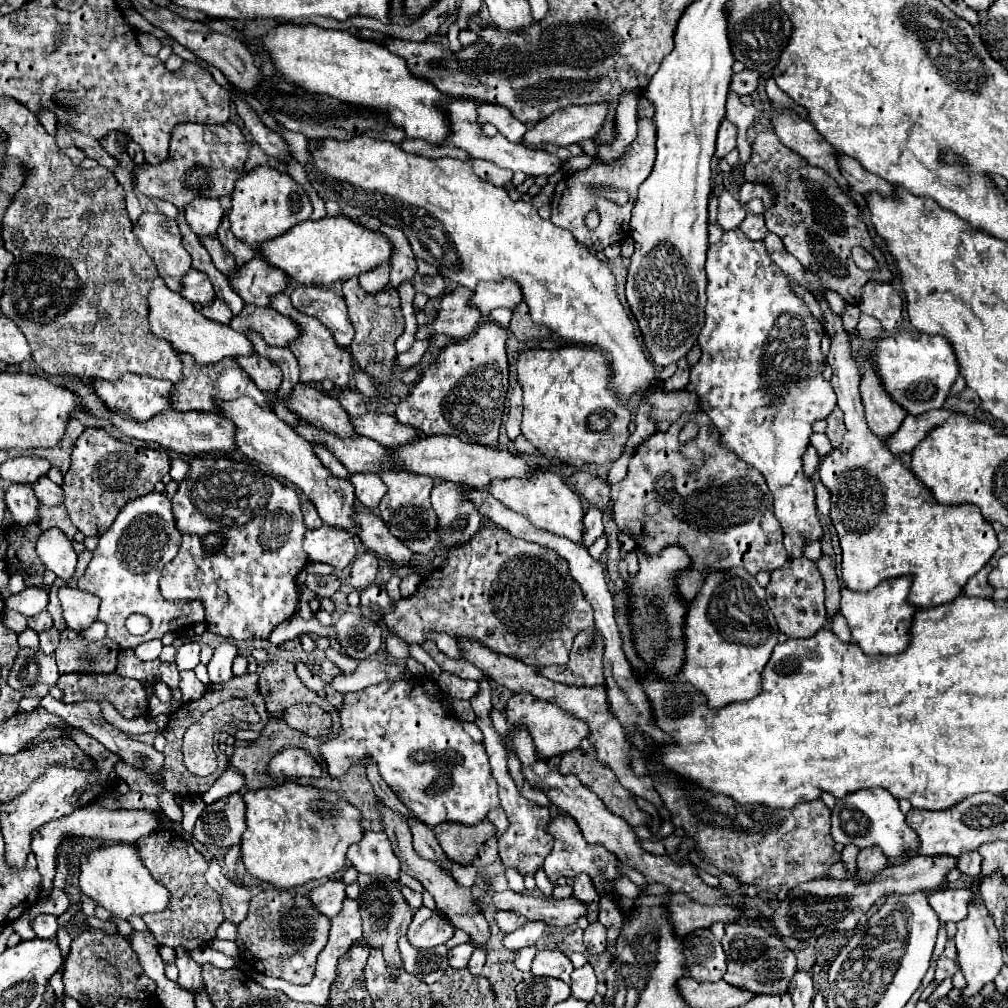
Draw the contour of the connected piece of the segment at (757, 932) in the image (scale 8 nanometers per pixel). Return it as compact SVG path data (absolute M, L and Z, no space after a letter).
M733 922L725 928L721 944L727 956L727 974L723 980L733 982L735 986L747 986L747 990L753 990L757 994L787 992L787 986L797 972L797 958L777 934L771 934L761 926L753 926L747 922Z

